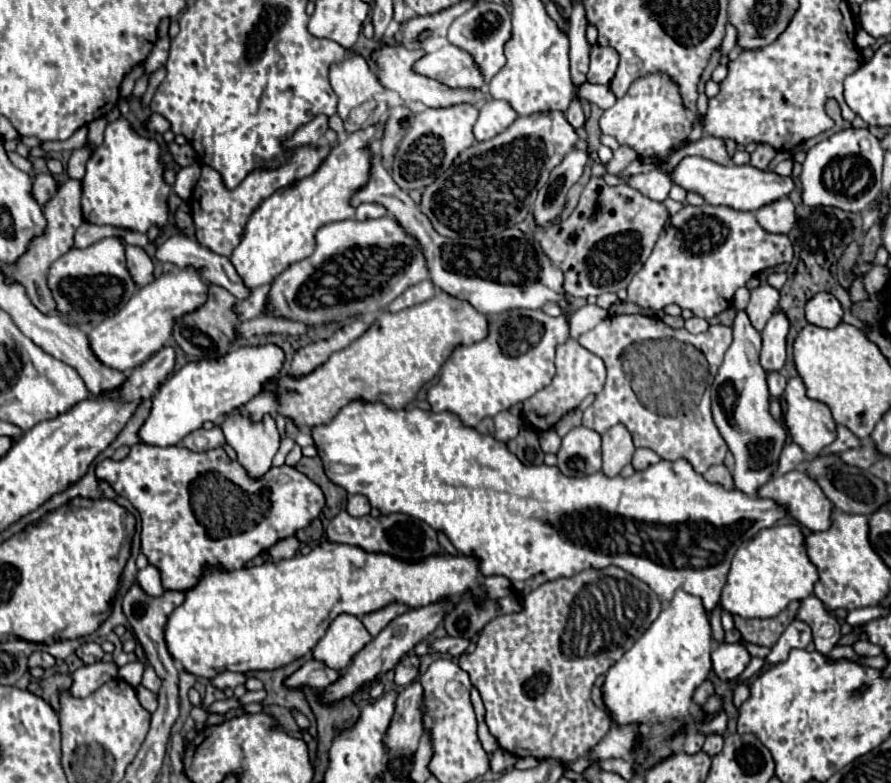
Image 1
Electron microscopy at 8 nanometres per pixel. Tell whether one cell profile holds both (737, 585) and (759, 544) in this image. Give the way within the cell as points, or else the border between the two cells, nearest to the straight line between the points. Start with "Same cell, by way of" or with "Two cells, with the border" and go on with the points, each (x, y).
Same cell, by way of (738, 588), (747, 580), (765, 565)

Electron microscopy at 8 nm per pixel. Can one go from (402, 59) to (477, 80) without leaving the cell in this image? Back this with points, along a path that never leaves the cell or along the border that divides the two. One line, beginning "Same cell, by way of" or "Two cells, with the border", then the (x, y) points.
Two cells, with the border (426, 54), (413, 64), (413, 72), (433, 80), (438, 80), (449, 86), (449, 88), (485, 88)

